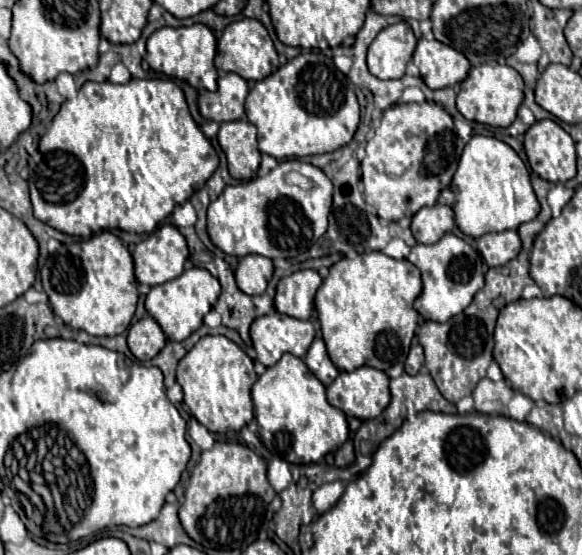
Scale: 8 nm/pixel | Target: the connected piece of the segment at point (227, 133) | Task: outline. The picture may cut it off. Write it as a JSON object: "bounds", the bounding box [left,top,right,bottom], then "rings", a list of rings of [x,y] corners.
{"bounds":[217,121,261,179],"rings":[[[231,121],[221,125],[217,139],[225,151],[229,173],[235,179],[253,179],[261,163],[261,153],[257,149],[257,129],[249,121]]]}

